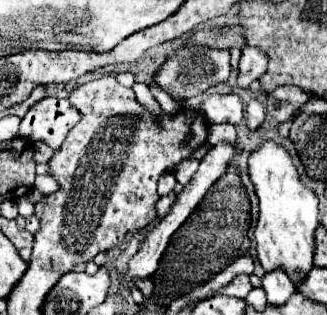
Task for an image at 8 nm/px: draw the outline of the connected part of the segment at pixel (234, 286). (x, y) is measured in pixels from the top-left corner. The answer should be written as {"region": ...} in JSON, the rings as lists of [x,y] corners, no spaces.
{"region":[[[237,275],[237,277],[235,277],[229,285],[225,285],[219,293],[223,293],[223,295],[235,295],[235,297],[245,299],[251,289],[253,289],[253,285],[251,285],[251,281],[249,281],[249,275]]]}

